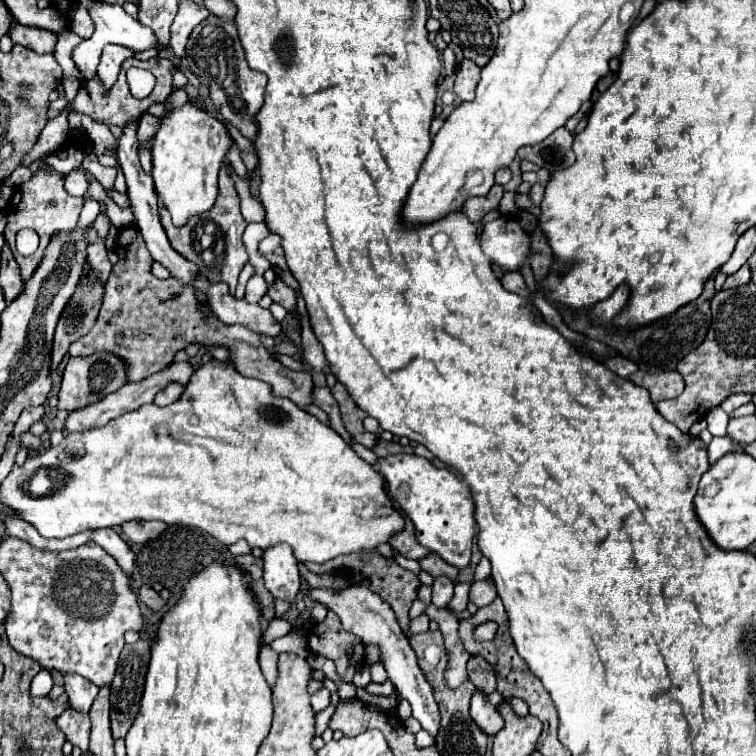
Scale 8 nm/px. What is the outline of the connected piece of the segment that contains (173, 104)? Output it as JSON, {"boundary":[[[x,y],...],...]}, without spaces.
{"boundary":[[[176,90],[176,92],[172,92],[170,98],[166,100],[166,108],[168,108],[168,110],[174,110],[174,108],[178,108],[178,106],[184,106],[186,102],[188,102],[188,94],[186,94],[184,90]]]}

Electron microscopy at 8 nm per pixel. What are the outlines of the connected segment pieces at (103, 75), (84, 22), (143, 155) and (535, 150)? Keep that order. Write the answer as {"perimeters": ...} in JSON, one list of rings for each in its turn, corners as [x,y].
{"perimeters":[[[[106,46],[106,50],[102,52],[102,58],[100,58],[100,66],[98,66],[98,78],[100,78],[104,92],[108,92],[114,86],[114,82],[120,74],[122,62],[130,56],[134,56],[134,54],[130,54],[130,50],[122,50],[122,46]]],[[[78,6],[74,18],[72,18],[72,24],[70,24],[70,30],[74,34],[78,34],[80,38],[90,38],[92,32],[94,32],[94,22],[88,14],[88,6]]],[[[153,138],[147,140],[144,144],[141,145],[139,149],[140,162],[142,162],[142,168],[146,174],[150,174],[152,169],[152,156],[151,150],[147,148],[147,145],[153,142]]],[[[562,126],[550,134],[550,138],[534,144],[534,146],[522,146],[518,150],[520,160],[530,160],[538,164],[540,168],[556,170],[556,168],[568,168],[576,156],[572,152],[572,134]]]]}

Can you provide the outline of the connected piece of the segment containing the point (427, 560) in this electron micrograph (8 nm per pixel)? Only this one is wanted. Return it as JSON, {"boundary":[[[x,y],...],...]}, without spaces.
{"boundary":[[[430,552],[428,556],[424,556],[424,558],[420,558],[418,560],[418,564],[424,568],[424,570],[428,570],[432,576],[448,576],[448,578],[452,578],[454,582],[456,582],[456,578],[458,578],[458,570],[451,566],[450,564],[446,564],[438,554],[434,554],[434,552]]]}

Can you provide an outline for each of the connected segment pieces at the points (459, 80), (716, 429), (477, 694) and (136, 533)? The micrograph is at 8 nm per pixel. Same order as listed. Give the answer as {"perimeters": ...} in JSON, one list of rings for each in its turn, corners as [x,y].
{"perimeters":[[[[464,58],[462,64],[458,66],[458,72],[456,72],[454,94],[456,94],[462,102],[474,100],[474,90],[476,90],[478,78],[480,78],[480,68],[478,68],[474,62],[470,62],[470,60]]],[[[716,406],[714,410],[710,410],[706,414],[706,422],[708,422],[708,430],[712,436],[726,436],[726,424],[728,424],[728,414],[722,412],[720,406]]],[[[478,688],[472,694],[470,716],[474,716],[474,722],[478,722],[478,726],[482,728],[482,732],[486,732],[490,736],[494,736],[496,732],[500,732],[504,728],[504,718],[496,710],[496,706],[492,706],[486,700],[486,694],[482,690],[478,690]]],[[[126,522],[126,524],[122,524],[122,532],[132,542],[148,542],[148,540],[160,536],[166,528],[168,528],[168,524],[164,524],[164,522]]]]}

